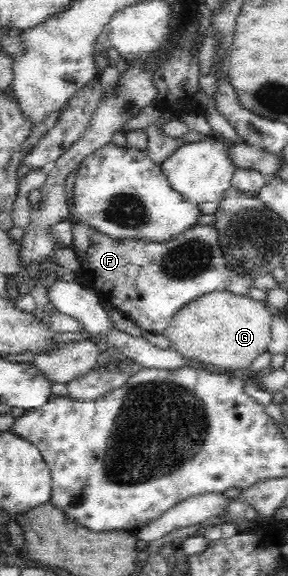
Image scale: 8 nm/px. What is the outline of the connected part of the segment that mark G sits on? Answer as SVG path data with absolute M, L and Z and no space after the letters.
M215 291L180 308L163 335L170 341L169 346L186 359L225 368L231 373L249 368L254 358L267 351L272 317L266 304L252 300L248 295Z

